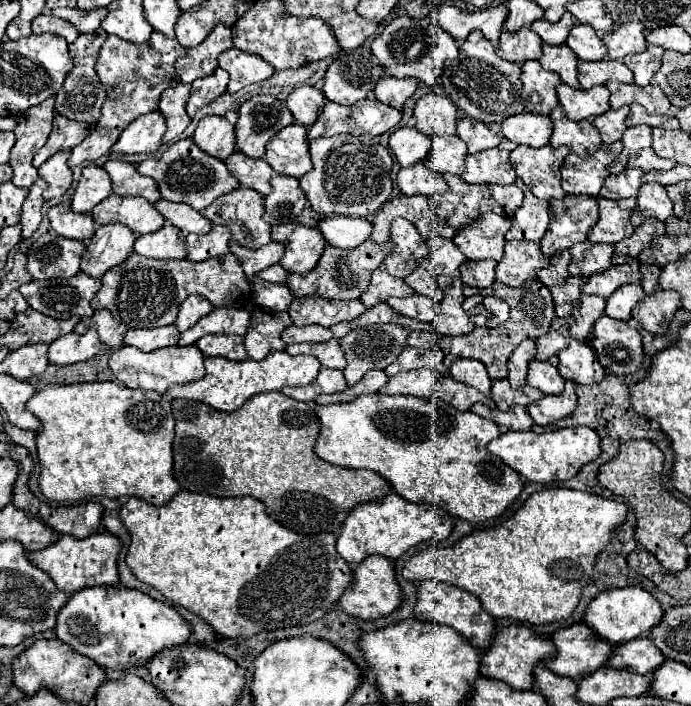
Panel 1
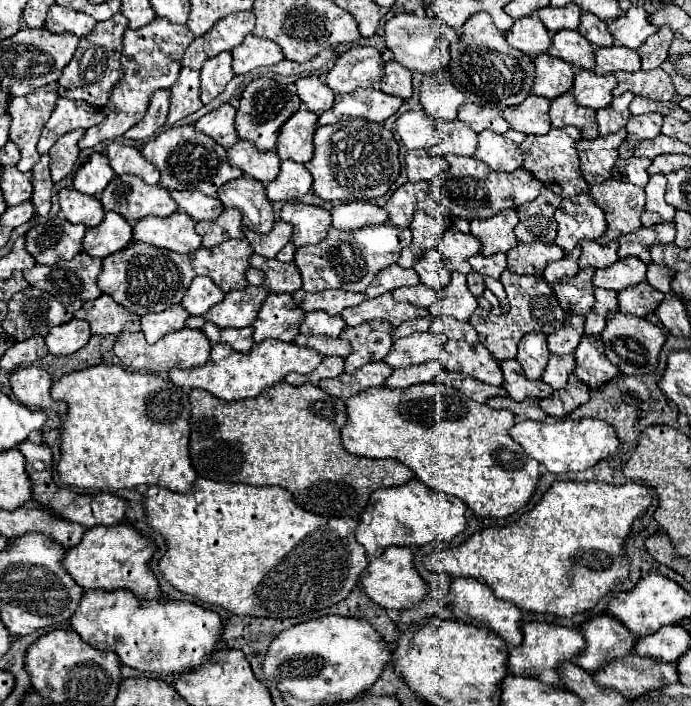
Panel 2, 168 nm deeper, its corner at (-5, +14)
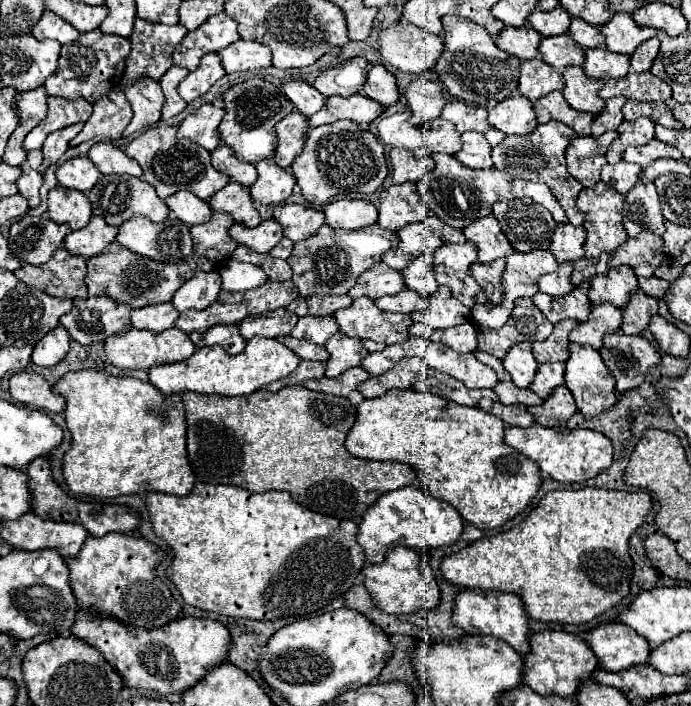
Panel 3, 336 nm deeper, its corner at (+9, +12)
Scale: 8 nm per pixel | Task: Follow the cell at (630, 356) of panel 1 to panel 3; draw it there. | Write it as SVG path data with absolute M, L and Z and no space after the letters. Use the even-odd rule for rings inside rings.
M622 332L608 334L600 350L604 364L616 378L616 390L628 392L638 388L648 370L660 364L658 350L642 336L626 336Z

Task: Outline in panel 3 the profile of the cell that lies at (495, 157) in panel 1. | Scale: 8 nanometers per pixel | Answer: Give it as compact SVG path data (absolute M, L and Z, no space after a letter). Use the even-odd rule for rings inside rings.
M466 132L462 136L462 148L456 154L456 160L460 160L464 166L470 168L492 168L494 162L490 158L492 146L480 132Z

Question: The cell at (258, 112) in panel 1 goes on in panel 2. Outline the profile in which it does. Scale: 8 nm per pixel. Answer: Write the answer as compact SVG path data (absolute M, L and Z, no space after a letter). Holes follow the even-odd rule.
M258 78L250 82L240 98L236 114L236 132L242 140L252 140L260 150L274 150L280 126L300 108L300 98L294 86L282 86L270 78Z

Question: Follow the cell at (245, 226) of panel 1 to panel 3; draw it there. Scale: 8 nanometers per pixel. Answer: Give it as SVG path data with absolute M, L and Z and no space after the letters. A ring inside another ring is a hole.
M228 182L222 190L218 190L210 200L210 208L214 212L228 212L234 218L234 222L244 226L254 228L260 224L260 214L254 208L250 190L240 186L238 182Z

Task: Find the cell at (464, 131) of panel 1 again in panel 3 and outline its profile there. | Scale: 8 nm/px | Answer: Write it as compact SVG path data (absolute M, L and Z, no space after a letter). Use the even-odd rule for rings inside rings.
M450 100L444 106L440 118L452 122L460 134L464 134L468 130L488 132L492 128L486 120L486 110L484 108L474 106L474 104L466 104L466 102L460 102L460 100Z

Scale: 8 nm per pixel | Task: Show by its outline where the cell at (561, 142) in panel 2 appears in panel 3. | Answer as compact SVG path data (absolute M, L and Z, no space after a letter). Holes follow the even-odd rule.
M560 122L538 124L536 130L530 134L506 136L498 146L492 148L492 160L498 170L504 170L506 174L510 174L514 178L522 178L522 180L530 180L530 182L544 182L552 190L552 194L556 196L560 206L564 208L570 222L574 226L580 226L584 222L584 214L578 210L576 198L578 198L582 186L568 174L566 160L564 160L564 152L574 136L576 136L576 132L566 124L560 124Z

